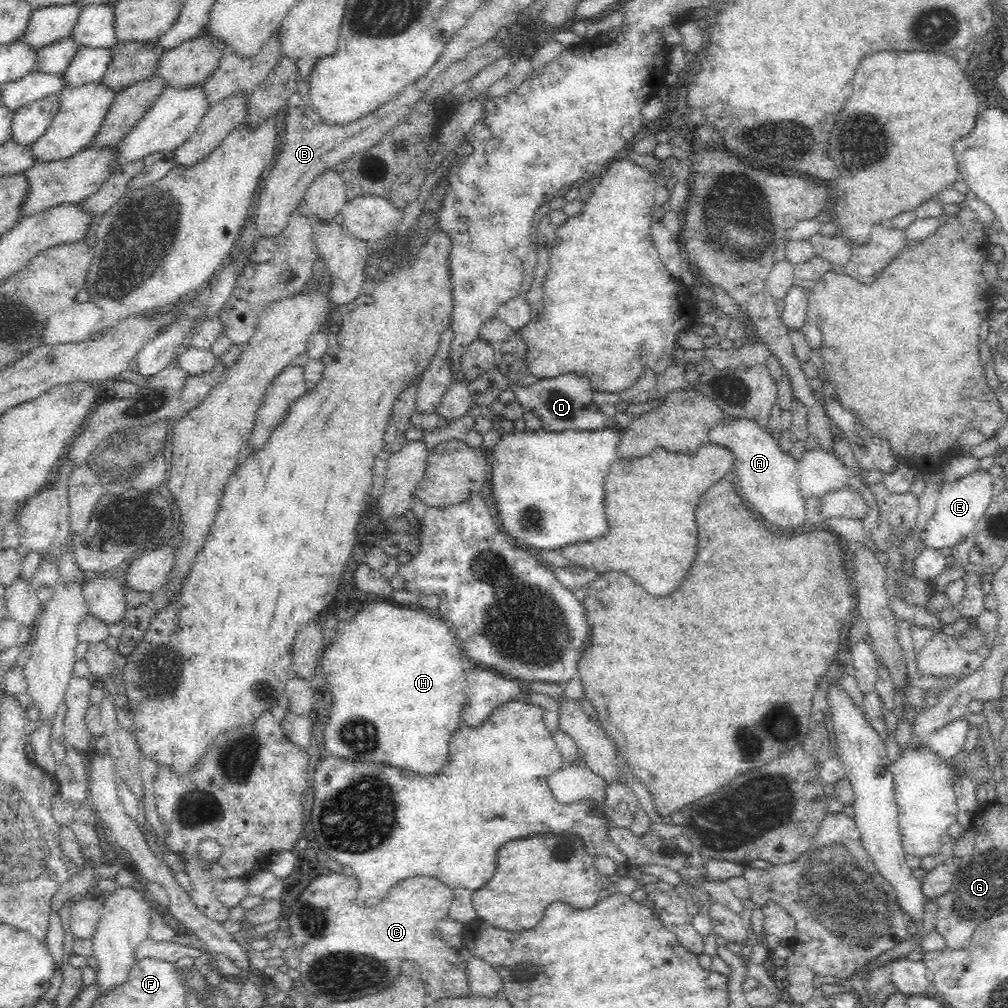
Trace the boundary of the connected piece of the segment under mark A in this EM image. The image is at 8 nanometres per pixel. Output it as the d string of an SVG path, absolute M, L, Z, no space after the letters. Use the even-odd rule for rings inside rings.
M722 413L719 422L707 430L706 442L728 447L735 454L734 472L740 480L742 494L755 507L753 510L762 512L762 516L776 526L801 528L804 503L799 491L796 460L777 445L776 434L766 432L765 424L754 418Z

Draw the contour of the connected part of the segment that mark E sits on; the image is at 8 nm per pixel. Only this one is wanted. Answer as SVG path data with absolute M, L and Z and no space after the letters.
M979 469L968 474L966 478L952 482L945 481L936 508L925 524L926 531L923 539L928 549L940 551L942 548L951 548L953 550L969 536L990 504L994 480L987 471Z

